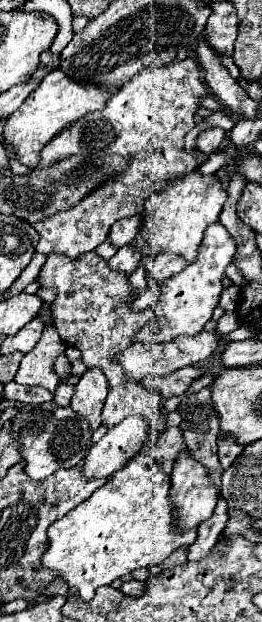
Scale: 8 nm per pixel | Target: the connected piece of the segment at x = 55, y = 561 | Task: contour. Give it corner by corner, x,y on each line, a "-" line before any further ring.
139,453
87,501
49,527
49,549
43,555
43,567
59,571
59,577
63,577
69,587
75,587
83,601
91,601
99,587
111,585
115,579
121,579
139,567
161,565
179,547
189,547
195,543
197,529
175,533
175,505
171,503
171,477
151,455

